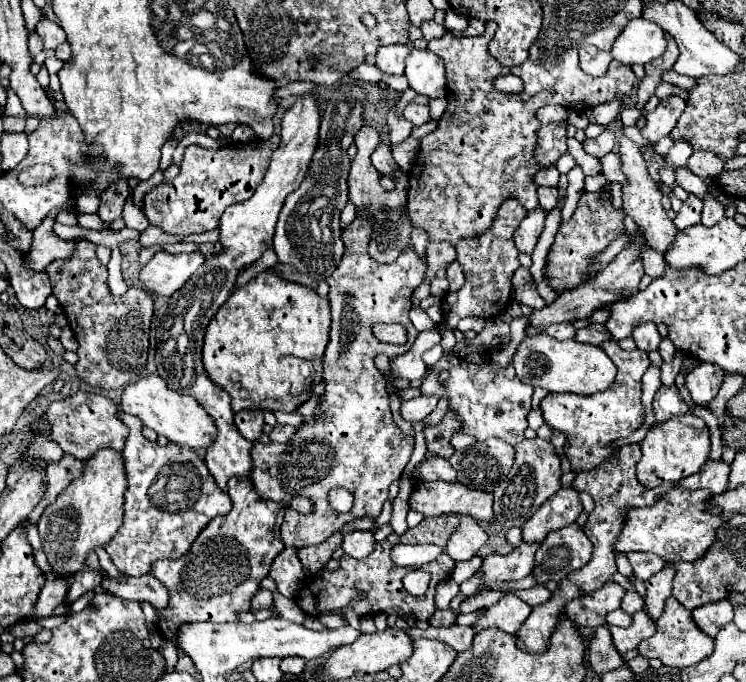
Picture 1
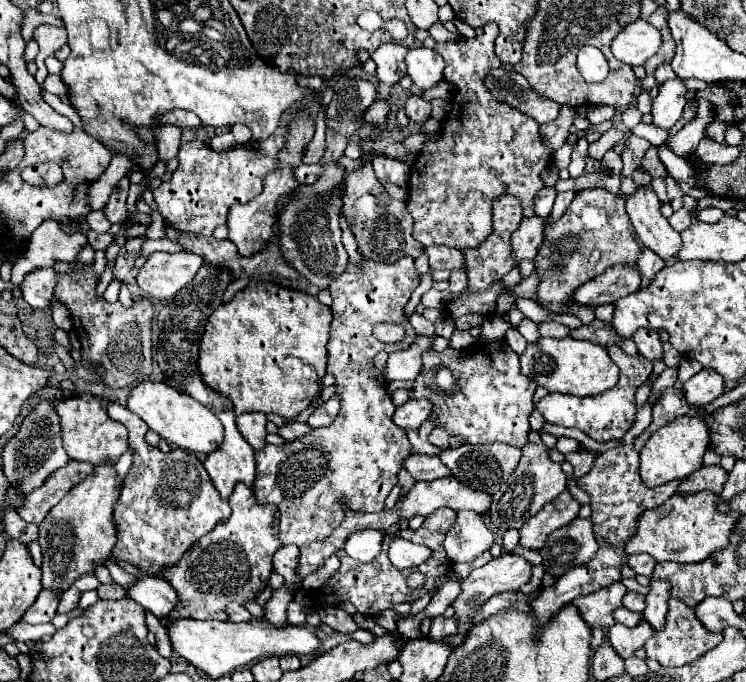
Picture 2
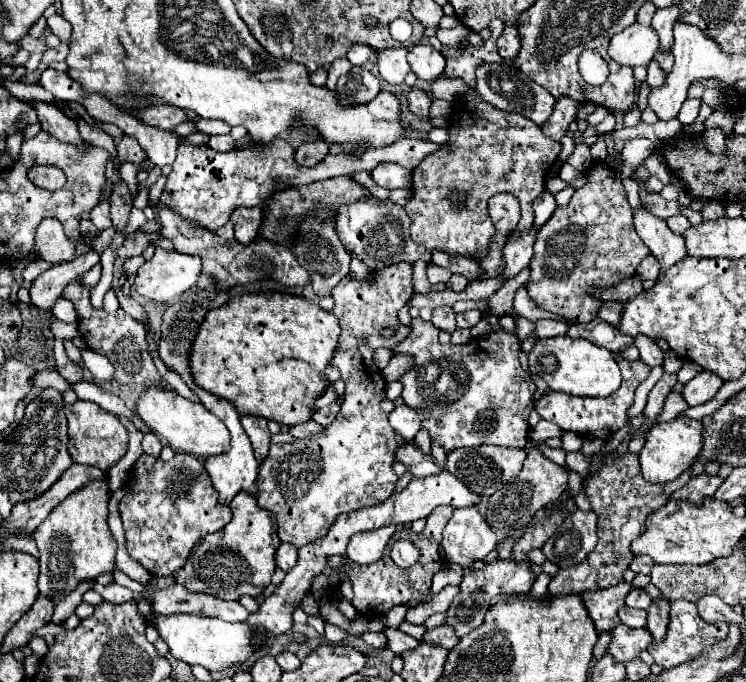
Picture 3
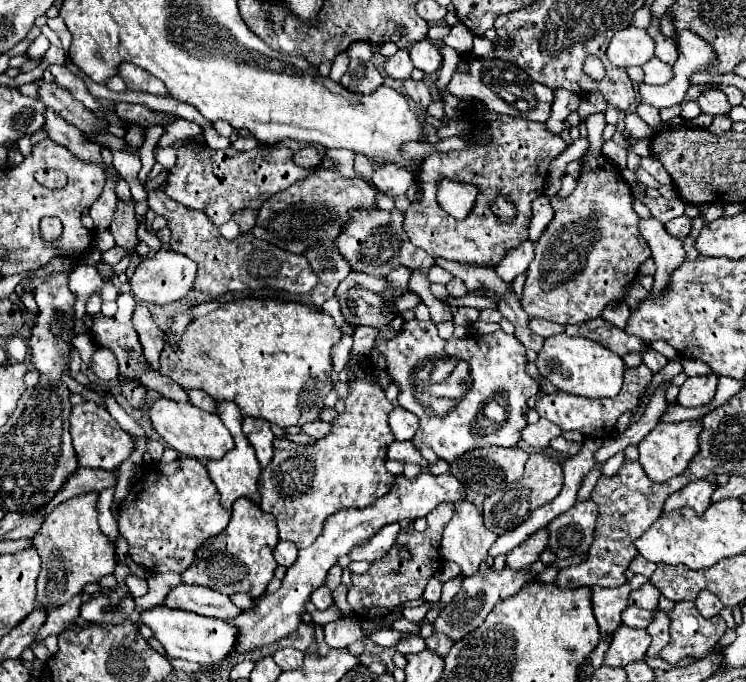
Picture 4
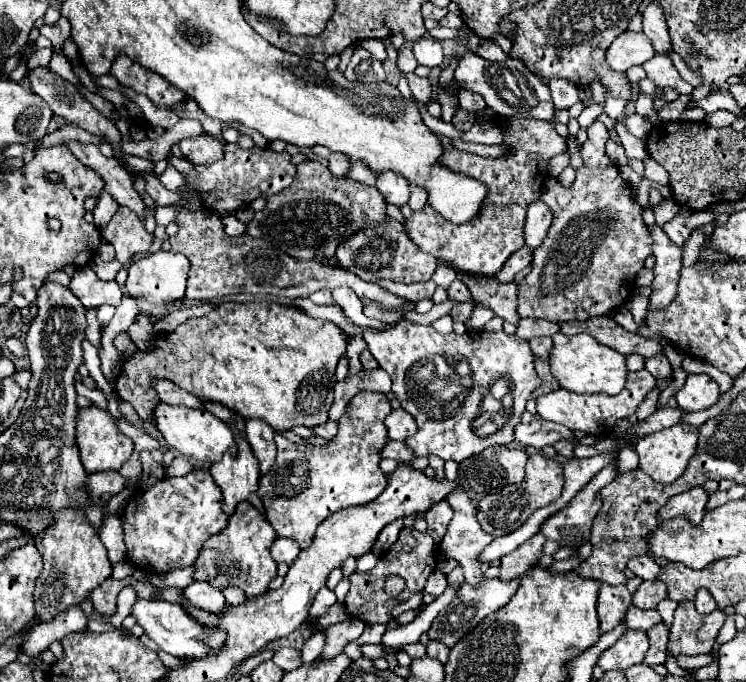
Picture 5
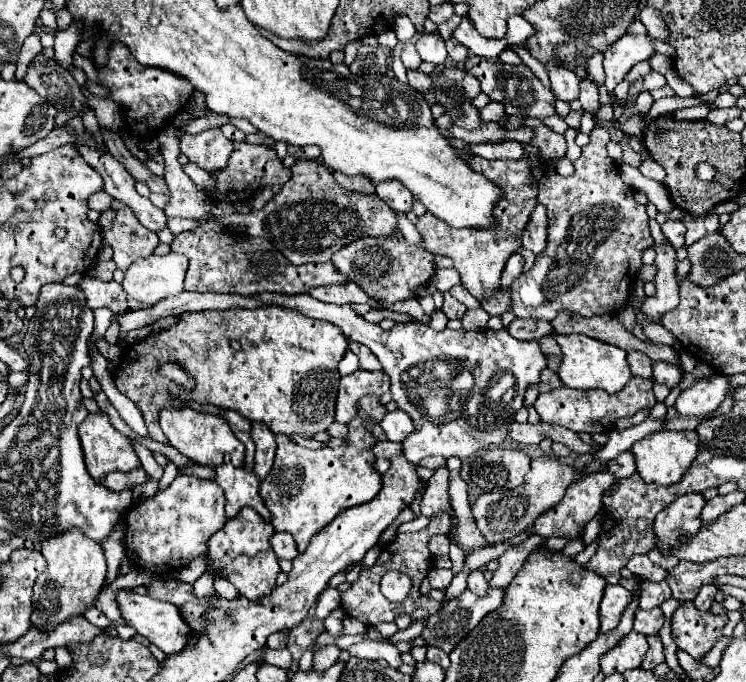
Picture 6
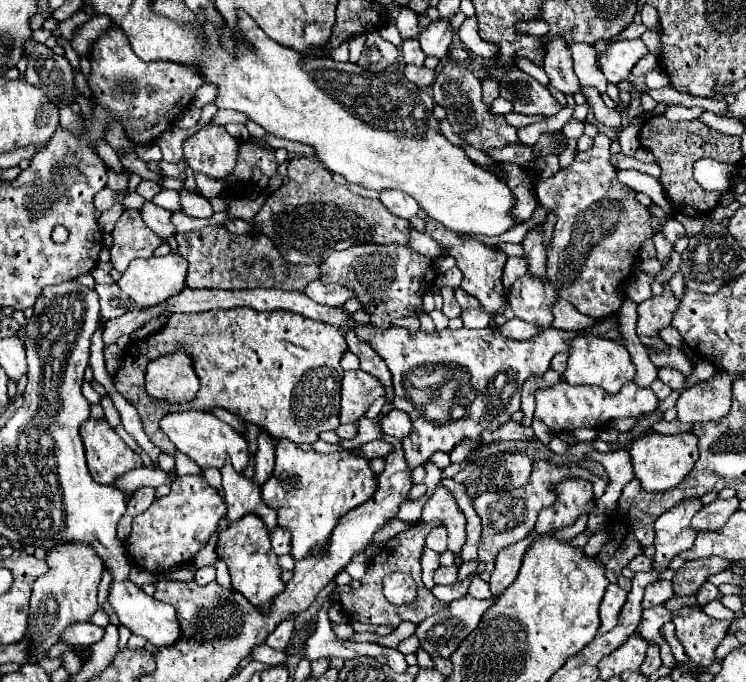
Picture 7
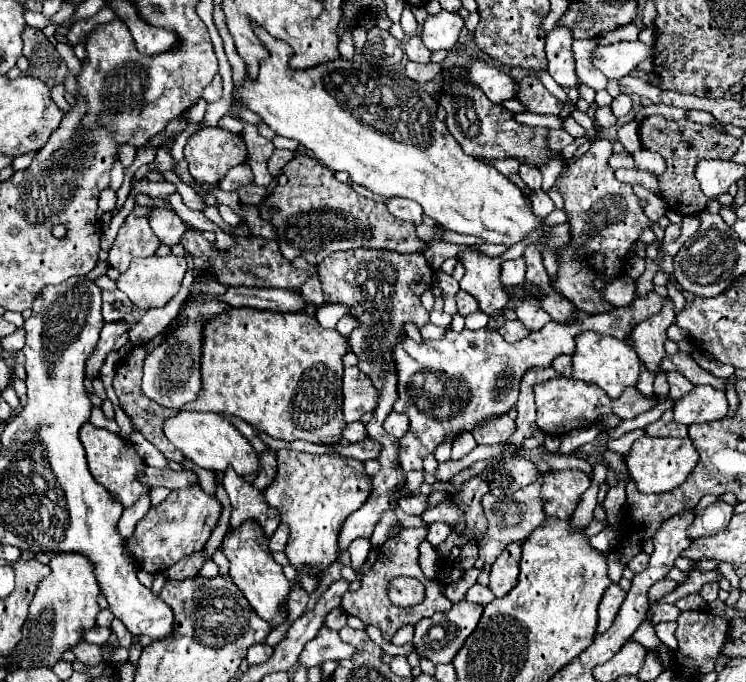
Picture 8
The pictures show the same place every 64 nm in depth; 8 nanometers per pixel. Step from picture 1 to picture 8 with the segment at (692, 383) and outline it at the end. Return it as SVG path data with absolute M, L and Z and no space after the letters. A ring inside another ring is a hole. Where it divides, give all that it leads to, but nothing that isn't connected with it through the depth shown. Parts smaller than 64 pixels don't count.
M694 386L694 392L674 402L674 422L678 424L702 424L716 418L724 418L728 402L724 392L712 386Z

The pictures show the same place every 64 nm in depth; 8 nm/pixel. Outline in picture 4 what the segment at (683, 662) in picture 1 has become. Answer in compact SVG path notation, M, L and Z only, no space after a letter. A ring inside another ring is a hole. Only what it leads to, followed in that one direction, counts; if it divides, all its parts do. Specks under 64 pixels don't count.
M678 602L670 612L670 620L670 642L662 648L660 658L672 666L686 656L706 656L726 630L722 616L702 618L694 602Z

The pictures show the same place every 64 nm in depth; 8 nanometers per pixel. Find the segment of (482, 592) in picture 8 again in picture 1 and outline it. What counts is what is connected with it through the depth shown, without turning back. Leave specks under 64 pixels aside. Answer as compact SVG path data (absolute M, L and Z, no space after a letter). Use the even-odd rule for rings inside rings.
M462 514L458 528L452 532L452 536L446 544L446 552L456 562L458 560L470 560L486 544L488 544L488 534L480 526L480 522L472 516Z

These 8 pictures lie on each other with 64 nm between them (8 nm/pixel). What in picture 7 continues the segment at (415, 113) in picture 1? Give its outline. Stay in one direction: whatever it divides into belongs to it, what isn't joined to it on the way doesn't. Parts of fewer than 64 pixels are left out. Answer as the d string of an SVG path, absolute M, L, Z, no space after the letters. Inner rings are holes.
M406 64L406 70L404 70L404 76L414 82L416 86L424 88L424 86L430 86L436 78L436 70L432 68L426 68L426 66L412 66L412 64Z

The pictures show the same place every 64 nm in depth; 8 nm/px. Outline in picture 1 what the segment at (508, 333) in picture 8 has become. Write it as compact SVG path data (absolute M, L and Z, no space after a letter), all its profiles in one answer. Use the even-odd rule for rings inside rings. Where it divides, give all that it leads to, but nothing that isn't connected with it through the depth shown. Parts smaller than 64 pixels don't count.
M560 322L560 324L548 324L544 332L556 340L568 340L568 338L574 338L576 328L570 322Z

